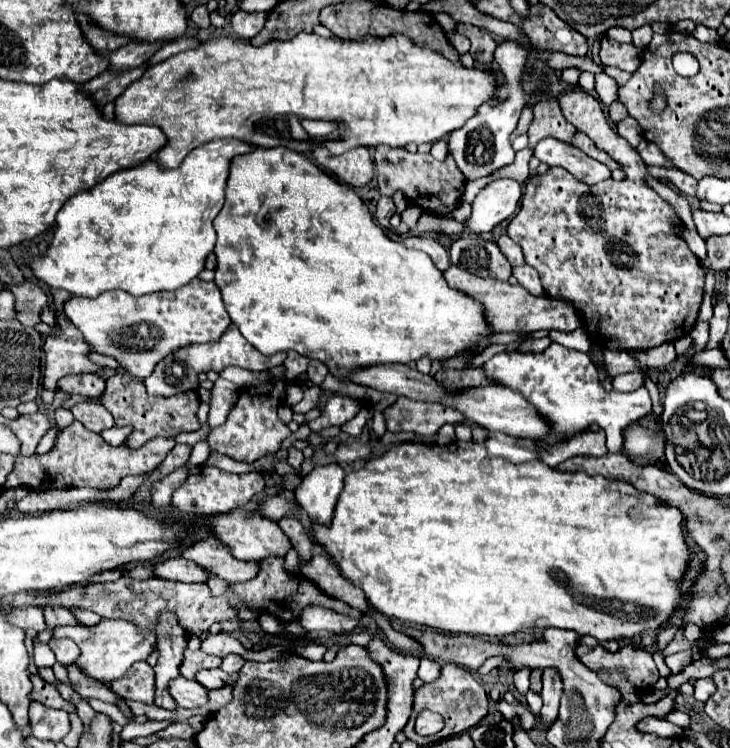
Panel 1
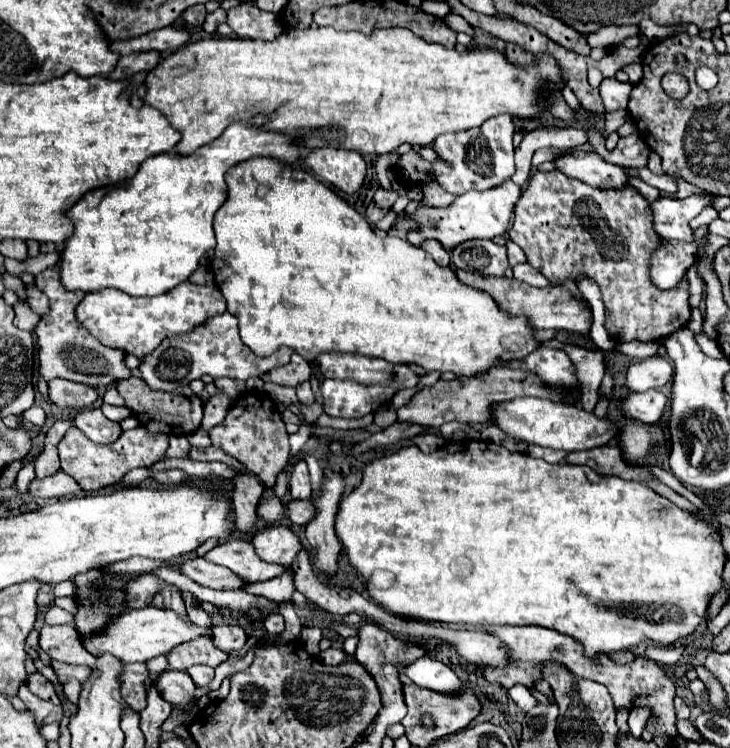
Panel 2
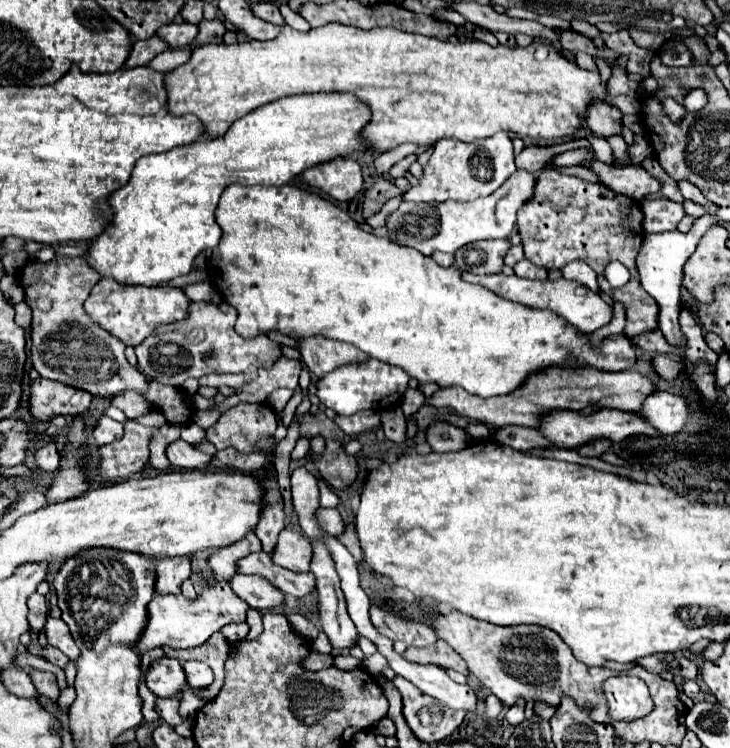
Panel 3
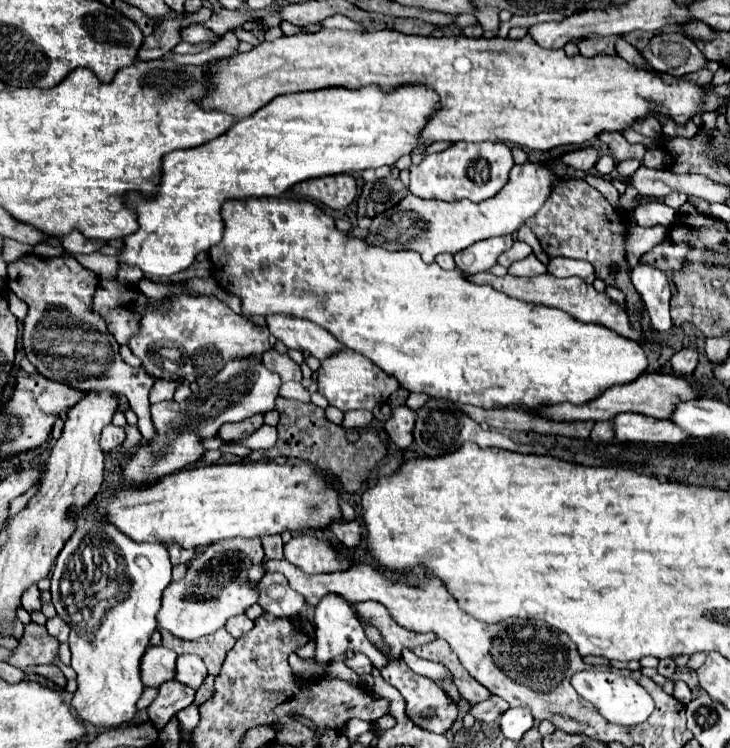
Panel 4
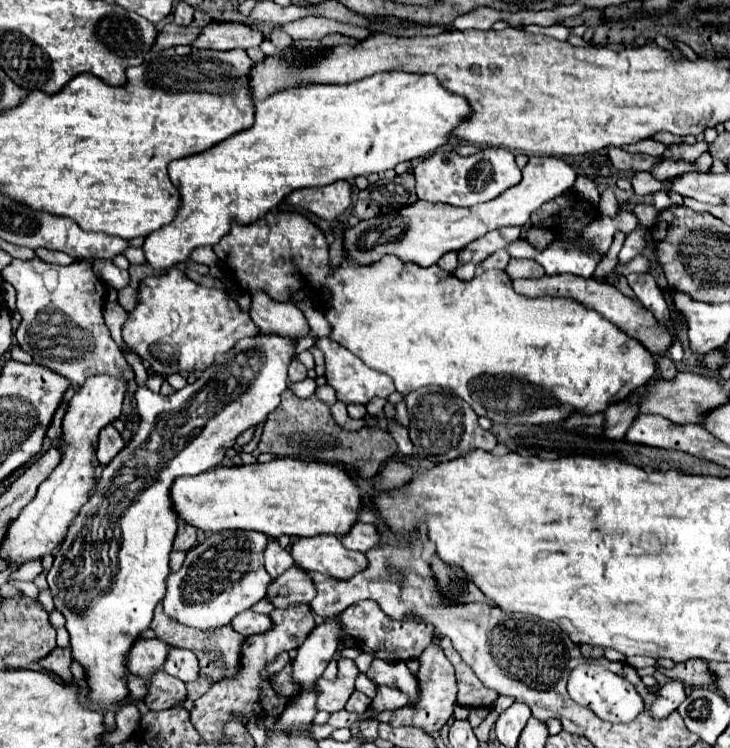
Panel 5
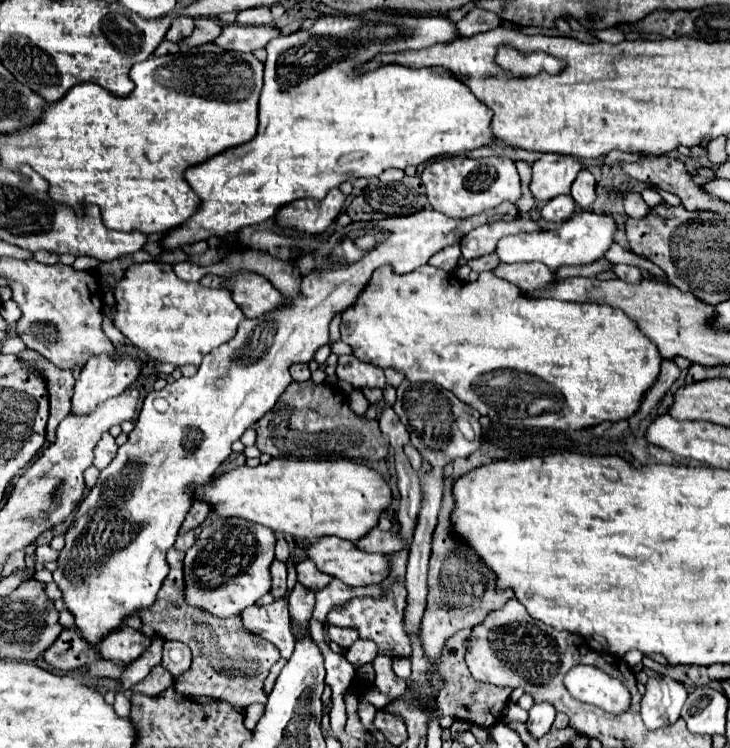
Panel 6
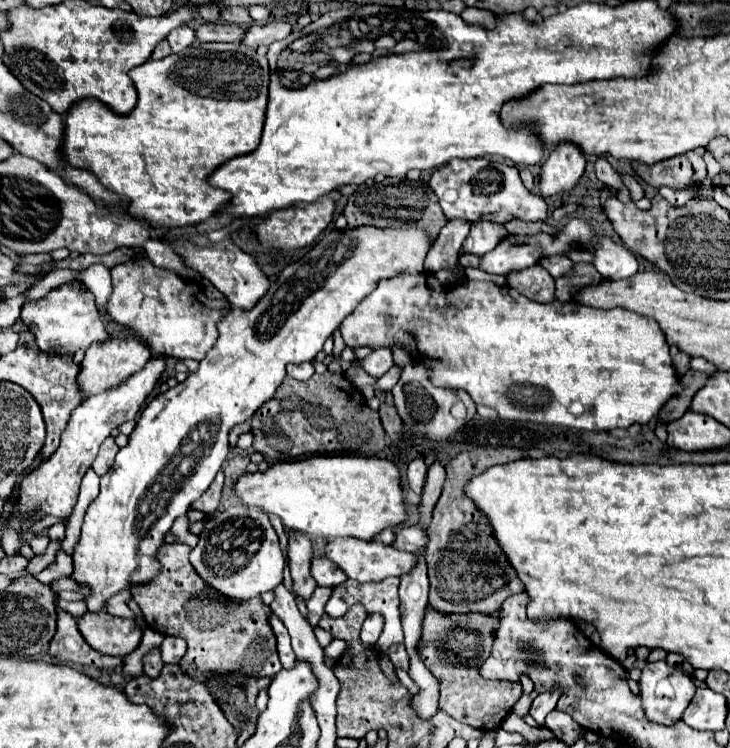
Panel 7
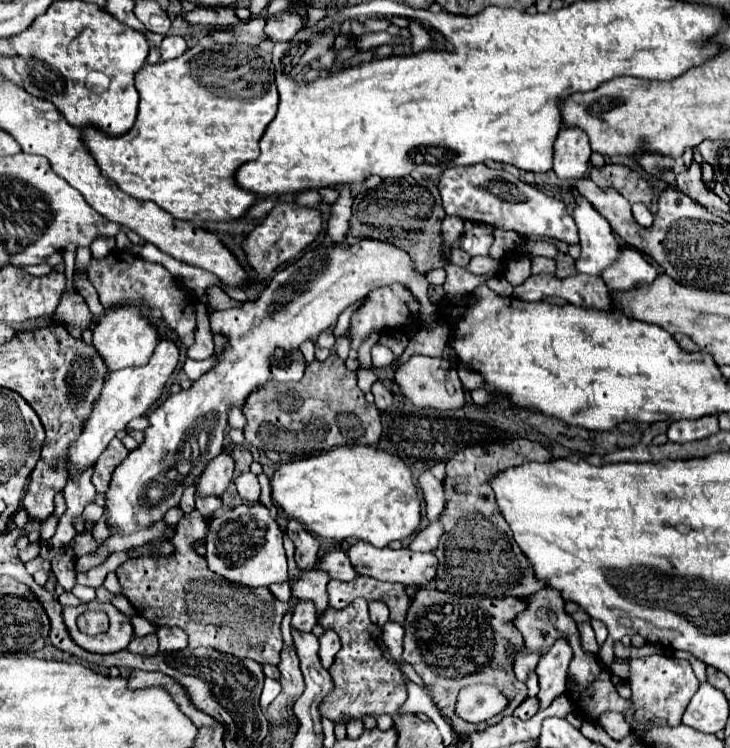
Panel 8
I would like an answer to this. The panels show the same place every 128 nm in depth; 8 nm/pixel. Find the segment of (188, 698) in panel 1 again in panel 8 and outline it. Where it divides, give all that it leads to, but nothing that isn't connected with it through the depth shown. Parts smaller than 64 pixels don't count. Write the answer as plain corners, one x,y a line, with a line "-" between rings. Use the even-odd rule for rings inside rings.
88,602
88,604
80,604
76,608
66,606
64,608
64,622
68,624
68,632
72,636
72,640
76,640
78,646
82,646
88,652
96,652
96,654
114,654
120,652
128,646
128,642
134,638
134,628
128,616
124,616
118,608
114,608
112,604
100,604
100,602
-
90,610
102,610
108,614
110,618
110,628
104,634
98,636
88,636
84,632
78,630
76,620
80,614
90,612

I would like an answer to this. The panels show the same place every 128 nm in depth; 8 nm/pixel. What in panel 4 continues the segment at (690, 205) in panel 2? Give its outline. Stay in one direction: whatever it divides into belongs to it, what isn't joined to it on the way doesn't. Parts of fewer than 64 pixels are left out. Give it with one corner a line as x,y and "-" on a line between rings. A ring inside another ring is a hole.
646,200
634,208
636,224
642,228
652,228
652,226
672,228
672,224
676,222
676,216
678,212
660,200

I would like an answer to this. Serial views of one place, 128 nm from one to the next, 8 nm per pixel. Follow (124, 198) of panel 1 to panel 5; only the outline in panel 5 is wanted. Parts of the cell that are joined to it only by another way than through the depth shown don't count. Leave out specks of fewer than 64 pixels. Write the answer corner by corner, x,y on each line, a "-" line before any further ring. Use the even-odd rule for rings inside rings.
382,72
346,86
304,86
276,92
268,100
256,102
256,122
248,130
236,132
200,154
170,162
168,176
180,192
180,206
170,224
144,238
146,262
158,272
170,270
186,262
194,248
214,246
230,230
230,218
250,224
276,208
292,190
386,172
398,162
424,158
452,136
452,128
466,112
468,104
444,90
430,74

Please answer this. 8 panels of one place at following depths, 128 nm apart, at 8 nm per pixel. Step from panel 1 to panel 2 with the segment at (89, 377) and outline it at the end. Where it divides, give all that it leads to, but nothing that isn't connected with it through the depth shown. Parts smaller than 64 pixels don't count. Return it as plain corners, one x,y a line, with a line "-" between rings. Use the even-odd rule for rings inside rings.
62,378
48,382
50,400
58,406
72,406
72,408
84,408
98,400
98,390
88,384
68,382

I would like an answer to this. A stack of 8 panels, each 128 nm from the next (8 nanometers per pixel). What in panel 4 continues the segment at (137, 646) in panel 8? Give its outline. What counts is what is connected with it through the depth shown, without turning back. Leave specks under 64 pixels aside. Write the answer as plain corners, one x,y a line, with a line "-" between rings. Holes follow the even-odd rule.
170,680
168,684
162,684
158,688
158,698
148,708
150,722
158,732
162,732
164,726
170,722
170,718
176,716
182,708
190,706
192,702
194,702
194,690
180,684
178,680

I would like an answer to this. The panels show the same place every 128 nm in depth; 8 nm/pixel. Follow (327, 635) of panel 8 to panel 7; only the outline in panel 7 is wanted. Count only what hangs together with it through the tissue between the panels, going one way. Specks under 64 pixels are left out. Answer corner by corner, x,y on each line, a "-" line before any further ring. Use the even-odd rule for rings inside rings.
332,640
324,650
326,650
326,656
338,660
346,652
346,648
348,648
348,644
344,640

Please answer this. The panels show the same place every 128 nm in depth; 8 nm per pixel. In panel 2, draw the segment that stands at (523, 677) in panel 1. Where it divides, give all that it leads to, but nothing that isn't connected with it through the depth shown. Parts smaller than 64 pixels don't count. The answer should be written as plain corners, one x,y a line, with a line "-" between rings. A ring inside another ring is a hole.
516,684
516,686
512,686
510,690
508,690
508,694
510,694
510,698
518,704
518,708
522,710
522,712
528,712
528,710
532,710
534,706
538,706
538,700
532,696
532,692
526,688
526,686
522,686
522,684

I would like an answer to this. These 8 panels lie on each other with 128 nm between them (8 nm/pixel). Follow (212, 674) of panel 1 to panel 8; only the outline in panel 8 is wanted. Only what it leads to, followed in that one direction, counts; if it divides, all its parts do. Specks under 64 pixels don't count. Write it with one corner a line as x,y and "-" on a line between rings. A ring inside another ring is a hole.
158,628
160,638
160,652
176,652
188,646
188,634
180,632
180,628

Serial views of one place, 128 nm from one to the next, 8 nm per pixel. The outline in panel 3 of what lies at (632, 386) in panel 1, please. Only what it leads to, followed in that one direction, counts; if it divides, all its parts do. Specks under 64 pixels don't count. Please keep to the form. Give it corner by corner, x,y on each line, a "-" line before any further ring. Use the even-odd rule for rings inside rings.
668,354
654,356
654,360
650,362
650,366
656,372
656,376
660,380
666,380
666,382
672,382
684,370
682,360
678,360
676,356
668,356

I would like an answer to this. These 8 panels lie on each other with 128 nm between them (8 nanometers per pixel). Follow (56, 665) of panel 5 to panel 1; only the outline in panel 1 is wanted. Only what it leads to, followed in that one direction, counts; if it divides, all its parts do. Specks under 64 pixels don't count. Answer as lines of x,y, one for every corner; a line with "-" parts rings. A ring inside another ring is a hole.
32,674
30,680
32,680
32,684
34,684
34,688
32,688
32,692
30,692
30,700
40,702
40,704
44,704
44,706
48,706
48,708
58,708
58,710
66,710
66,712
76,712
76,706
74,706
72,702
66,702
66,700
60,696
60,692
58,692
52,684
44,682
38,674

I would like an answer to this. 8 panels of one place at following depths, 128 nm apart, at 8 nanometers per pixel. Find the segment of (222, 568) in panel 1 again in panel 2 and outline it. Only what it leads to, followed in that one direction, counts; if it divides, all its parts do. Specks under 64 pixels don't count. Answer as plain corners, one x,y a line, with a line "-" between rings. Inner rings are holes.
230,538
228,542
222,542
210,552
206,552
204,558
208,562
216,562
220,566
230,568
244,582
264,582
284,572
284,566
260,560
248,540

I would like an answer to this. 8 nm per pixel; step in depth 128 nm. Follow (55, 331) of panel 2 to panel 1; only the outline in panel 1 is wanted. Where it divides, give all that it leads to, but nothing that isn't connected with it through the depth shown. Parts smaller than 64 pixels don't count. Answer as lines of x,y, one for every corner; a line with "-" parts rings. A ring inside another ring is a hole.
50,290
54,304
56,304
56,316
58,326
62,330
60,336
46,336
44,340
44,352
46,352
46,370
44,370
44,390
56,392
58,380
66,374
84,374
84,372
98,372
100,366
92,364
86,354
92,350
84,336
76,330
72,322
62,312
62,304
70,298
64,290

